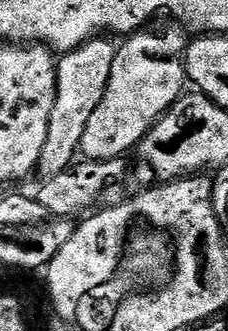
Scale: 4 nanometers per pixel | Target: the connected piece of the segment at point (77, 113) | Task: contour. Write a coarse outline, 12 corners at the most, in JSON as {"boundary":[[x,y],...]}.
{"boundary":[[89,39],[57,60],[56,101],[36,168],[79,158],[112,77],[116,47]]}

